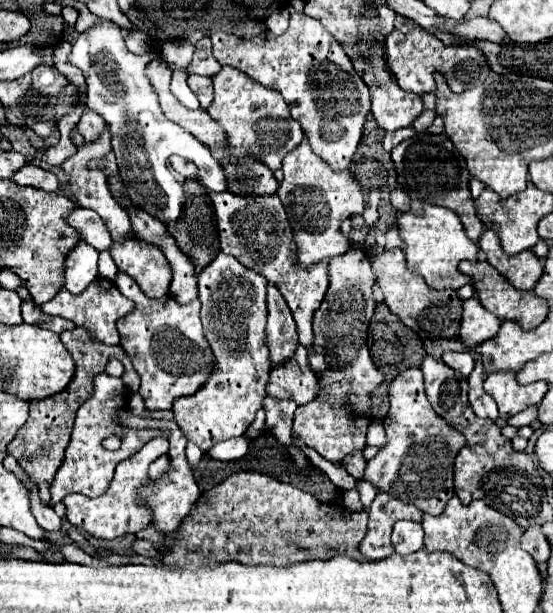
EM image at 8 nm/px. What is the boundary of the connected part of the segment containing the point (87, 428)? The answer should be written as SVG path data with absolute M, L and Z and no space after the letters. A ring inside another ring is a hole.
M99 373L93 377L93 395L77 411L71 441L65 451L65 459L51 485L53 505L59 503L69 493L81 493L85 497L103 495L113 481L113 471L119 461L129 459L153 437L169 437L169 431L165 429L133 429L133 427L121 425L119 411L123 411L127 403L129 403L129 389L125 387L121 377L111 377L107 373ZM109 435L121 437L121 446L117 451L107 451L103 447L103 439Z

